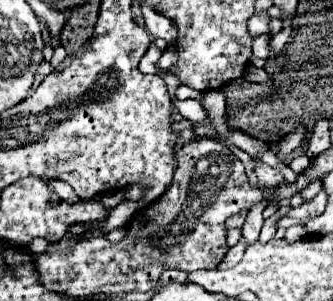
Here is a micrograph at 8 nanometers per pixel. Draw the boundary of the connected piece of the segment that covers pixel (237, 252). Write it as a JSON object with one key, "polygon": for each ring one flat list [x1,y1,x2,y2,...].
{"polygon":[[241,238,241,242,237,244,237,246,233,246,233,248,229,248,229,252,227,252,227,256,219,262,219,266,217,266,217,270,227,270,227,268,233,268,241,258,243,258,243,252,245,252,245,248,247,248,247,244,245,244,245,240]]}

